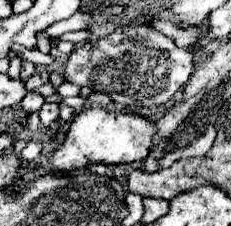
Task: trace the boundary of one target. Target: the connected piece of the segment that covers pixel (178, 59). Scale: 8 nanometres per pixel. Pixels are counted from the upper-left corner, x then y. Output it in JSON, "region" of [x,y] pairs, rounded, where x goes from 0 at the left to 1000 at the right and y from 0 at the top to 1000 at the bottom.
{"region":[[[628,111],[515,119],[498,128],[498,146],[446,173],[385,181],[359,208],[333,208],[281,288],[273,350],[342,385],[385,385],[403,403],[463,412],[498,456],[524,456],[541,482],[584,500],[602,482],[732,456],[835,323],[844,305],[835,252],[844,252],[835,208],[784,217],[758,199],[749,173]]]}

